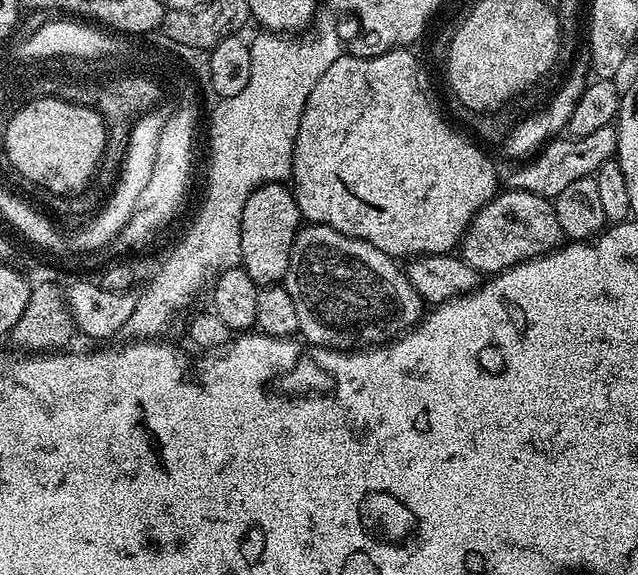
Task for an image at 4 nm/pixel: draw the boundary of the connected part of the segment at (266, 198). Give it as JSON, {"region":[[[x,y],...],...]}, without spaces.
{"region":[[[263,184],[246,198],[246,207],[242,210],[242,254],[240,264],[250,274],[258,286],[279,284],[290,266],[290,246],[302,227],[300,207],[293,196],[291,187],[279,184]]]}

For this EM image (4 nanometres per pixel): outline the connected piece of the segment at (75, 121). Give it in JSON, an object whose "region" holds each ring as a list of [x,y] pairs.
{"region":[[[42,97],[28,101],[30,108],[24,109],[20,116],[16,117],[8,133],[8,151],[12,160],[16,161],[23,172],[32,176],[42,184],[47,184],[48,192],[59,194],[61,191],[71,191],[78,188],[87,179],[91,172],[92,164],[100,153],[100,146],[108,136],[106,126],[100,128],[100,122],[104,119],[94,109],[81,104],[72,104],[70,101],[58,100],[54,97]]]}

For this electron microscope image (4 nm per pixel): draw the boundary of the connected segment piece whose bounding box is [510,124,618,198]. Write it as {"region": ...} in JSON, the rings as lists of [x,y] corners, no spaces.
{"region":[[[612,124],[602,126],[602,130],[594,130],[594,134],[549,139],[531,159],[519,165],[521,168],[513,174],[510,181],[511,187],[555,198],[558,194],[562,194],[562,190],[566,190],[566,186],[570,186],[570,182],[578,182],[587,176],[595,177],[598,169],[607,160],[615,157],[617,146],[618,134]]]}

